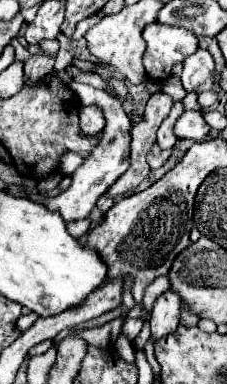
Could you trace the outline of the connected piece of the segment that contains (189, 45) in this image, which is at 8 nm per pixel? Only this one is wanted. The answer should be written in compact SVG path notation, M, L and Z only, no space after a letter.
M152 23L144 29L146 53L144 69L150 79L166 81L176 63L182 63L188 55L196 53L198 37L182 27L168 27Z

